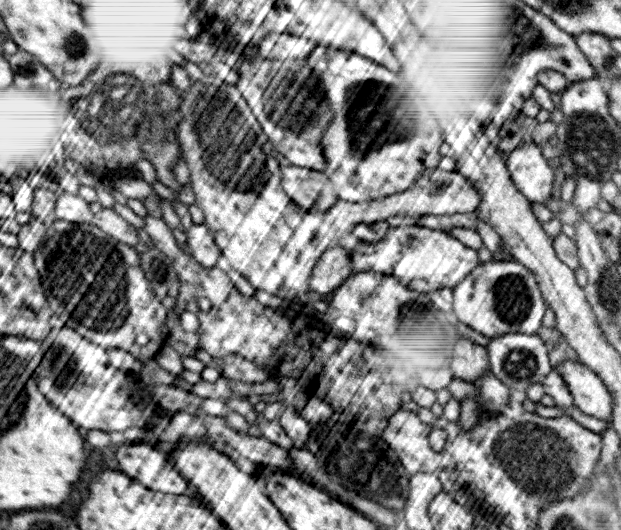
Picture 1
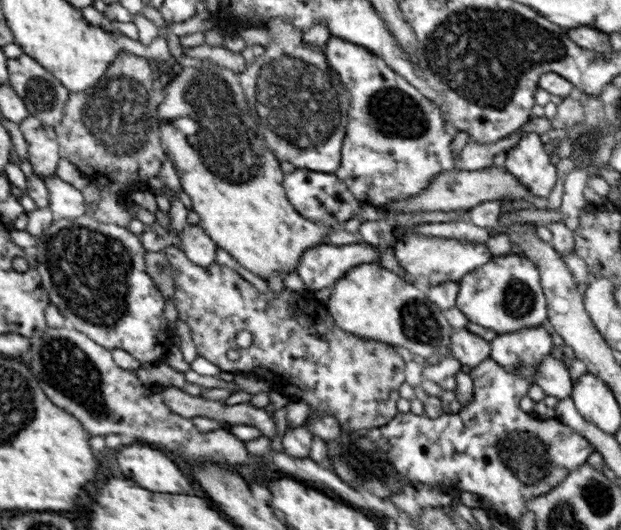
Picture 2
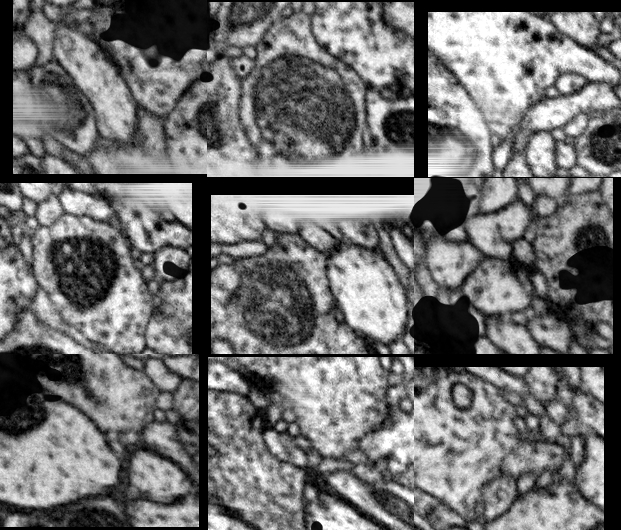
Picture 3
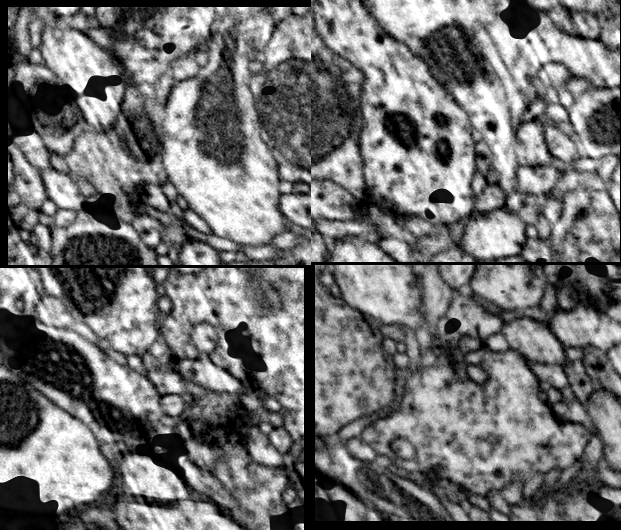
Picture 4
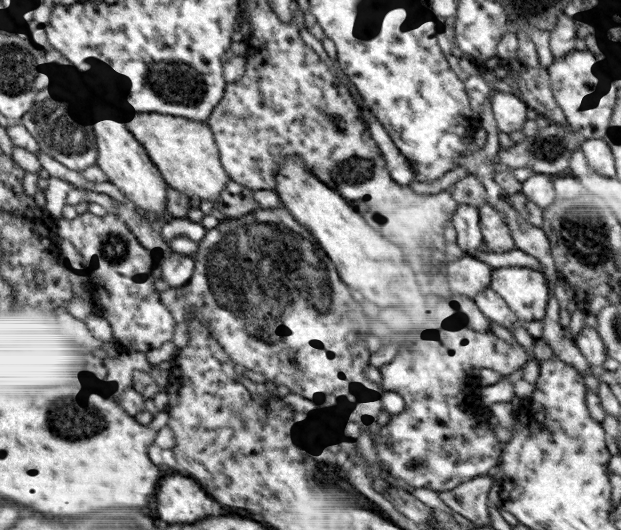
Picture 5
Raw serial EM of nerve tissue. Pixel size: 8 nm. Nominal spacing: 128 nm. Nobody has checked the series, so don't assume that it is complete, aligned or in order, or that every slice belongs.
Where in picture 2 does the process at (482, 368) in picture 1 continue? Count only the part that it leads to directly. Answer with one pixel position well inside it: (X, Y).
(469, 350)

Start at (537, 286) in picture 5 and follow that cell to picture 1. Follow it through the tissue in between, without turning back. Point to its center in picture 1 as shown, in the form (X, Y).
(500, 297)

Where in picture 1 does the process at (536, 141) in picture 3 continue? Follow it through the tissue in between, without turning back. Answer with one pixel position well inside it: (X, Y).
(534, 175)

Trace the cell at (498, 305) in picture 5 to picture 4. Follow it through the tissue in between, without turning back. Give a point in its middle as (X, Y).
(530, 338)

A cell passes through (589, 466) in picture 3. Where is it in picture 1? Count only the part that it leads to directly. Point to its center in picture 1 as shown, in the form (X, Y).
(590, 395)

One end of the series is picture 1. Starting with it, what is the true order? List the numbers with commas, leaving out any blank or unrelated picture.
1, 2, 4, 3, 5

